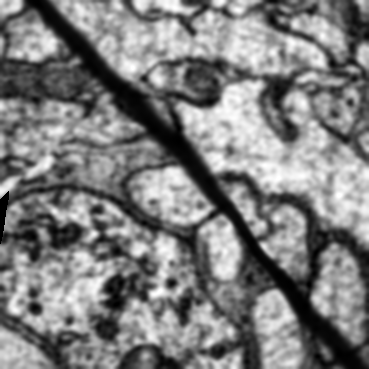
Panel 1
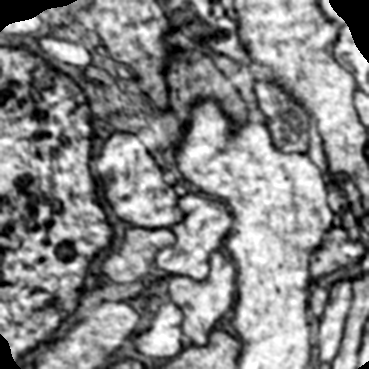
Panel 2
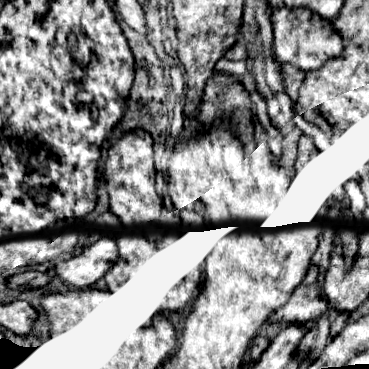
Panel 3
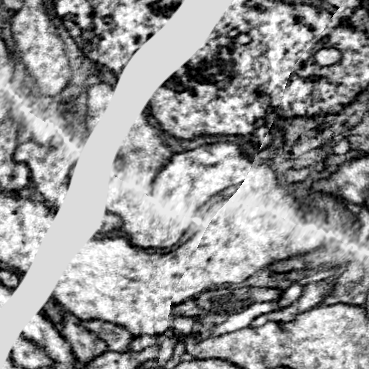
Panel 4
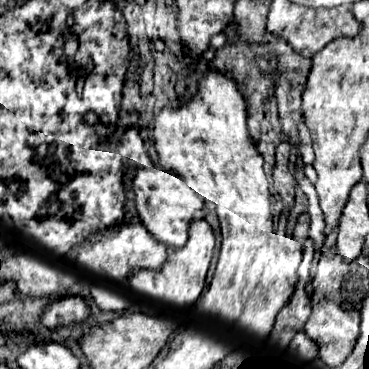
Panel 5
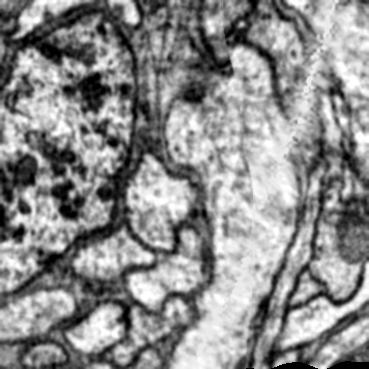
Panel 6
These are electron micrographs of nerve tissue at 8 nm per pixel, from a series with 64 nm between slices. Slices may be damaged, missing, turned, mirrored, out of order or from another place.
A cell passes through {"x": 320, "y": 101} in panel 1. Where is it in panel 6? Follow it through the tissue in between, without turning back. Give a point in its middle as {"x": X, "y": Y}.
{"x": 307, "y": 289}

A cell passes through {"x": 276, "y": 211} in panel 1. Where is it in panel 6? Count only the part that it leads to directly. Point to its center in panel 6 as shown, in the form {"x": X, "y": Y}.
{"x": 145, "y": 330}

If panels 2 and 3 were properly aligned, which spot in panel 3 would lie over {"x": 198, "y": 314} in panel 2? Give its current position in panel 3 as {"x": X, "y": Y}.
{"x": 125, "y": 263}

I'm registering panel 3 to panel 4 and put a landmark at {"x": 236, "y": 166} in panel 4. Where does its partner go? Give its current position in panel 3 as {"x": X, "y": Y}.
{"x": 135, "y": 157}

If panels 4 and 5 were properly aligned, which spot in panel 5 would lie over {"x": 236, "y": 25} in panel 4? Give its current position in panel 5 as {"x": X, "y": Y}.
{"x": 18, "y": 134}

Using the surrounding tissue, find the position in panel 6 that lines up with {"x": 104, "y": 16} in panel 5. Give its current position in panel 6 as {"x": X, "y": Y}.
{"x": 113, "y": 43}

